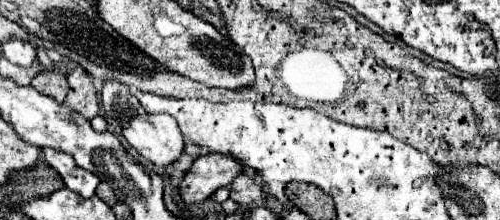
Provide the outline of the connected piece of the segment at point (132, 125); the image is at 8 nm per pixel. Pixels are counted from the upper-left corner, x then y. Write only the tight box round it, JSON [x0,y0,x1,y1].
[123,113,183,167]

